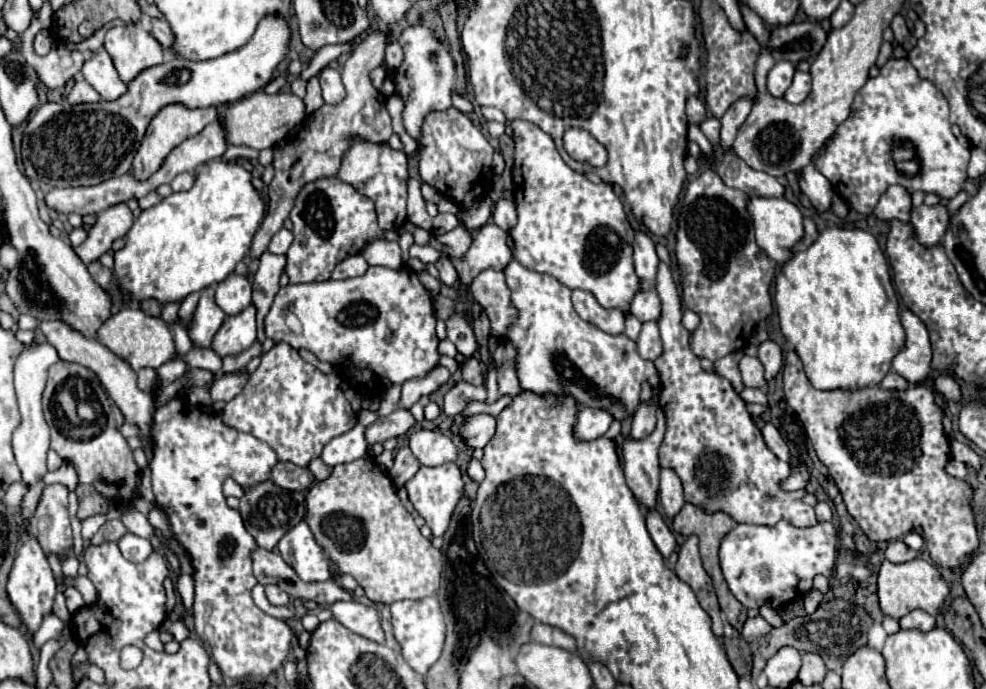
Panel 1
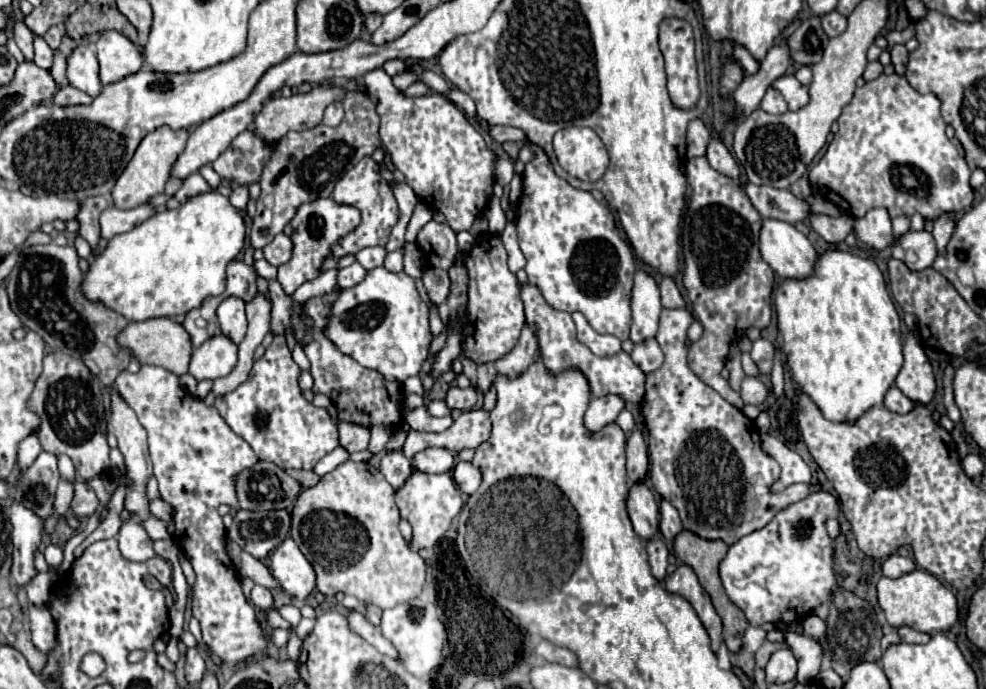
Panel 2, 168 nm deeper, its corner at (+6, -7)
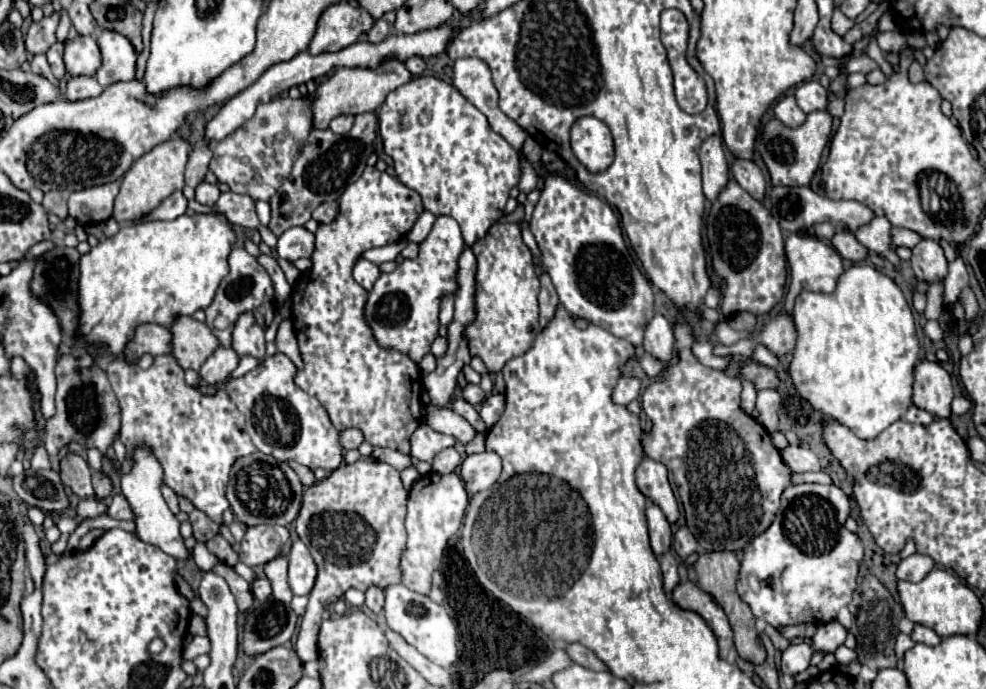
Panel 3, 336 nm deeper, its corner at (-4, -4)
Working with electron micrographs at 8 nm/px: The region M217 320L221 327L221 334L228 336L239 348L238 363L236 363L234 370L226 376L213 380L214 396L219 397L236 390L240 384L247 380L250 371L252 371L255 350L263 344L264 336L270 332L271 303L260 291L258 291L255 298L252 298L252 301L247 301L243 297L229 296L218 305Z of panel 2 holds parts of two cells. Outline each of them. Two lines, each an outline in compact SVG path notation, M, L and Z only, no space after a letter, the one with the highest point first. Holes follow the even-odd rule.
M258 291L252 301L245 301L245 313L247 332L238 345L238 363L230 374L213 380L214 396L233 392L247 380L253 368L255 350L263 344L264 336L270 332L271 303L262 292Z
M229 296L217 308L217 320L221 334L228 336L237 345L242 342L247 332L247 317L245 313L246 298Z

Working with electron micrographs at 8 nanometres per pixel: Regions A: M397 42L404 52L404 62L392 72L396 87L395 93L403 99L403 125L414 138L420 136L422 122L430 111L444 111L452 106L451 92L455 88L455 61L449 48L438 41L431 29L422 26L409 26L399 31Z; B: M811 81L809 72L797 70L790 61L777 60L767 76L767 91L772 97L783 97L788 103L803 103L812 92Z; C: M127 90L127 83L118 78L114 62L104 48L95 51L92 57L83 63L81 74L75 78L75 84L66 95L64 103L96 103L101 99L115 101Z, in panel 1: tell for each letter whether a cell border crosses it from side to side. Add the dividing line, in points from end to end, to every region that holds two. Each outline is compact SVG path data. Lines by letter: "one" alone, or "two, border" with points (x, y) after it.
A: one
B: two, border (796, 69), (790, 84), (784, 91), (783, 97)
C: two, border (79, 75), (91, 86), (101, 98)

